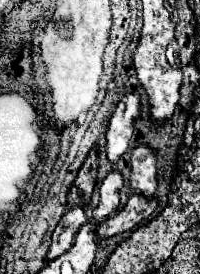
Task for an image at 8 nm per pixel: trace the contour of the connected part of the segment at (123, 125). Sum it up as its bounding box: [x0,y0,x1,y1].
[107,92,141,162]

